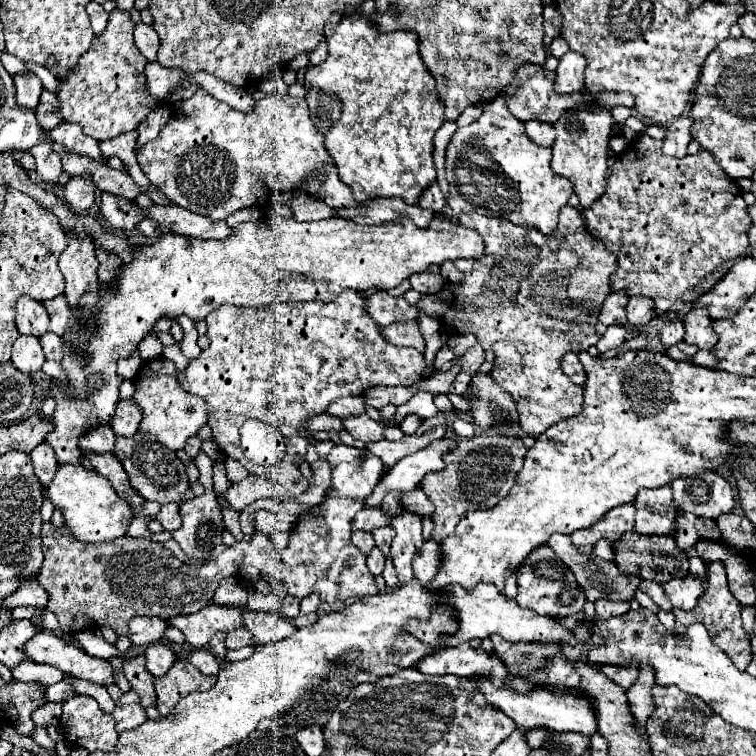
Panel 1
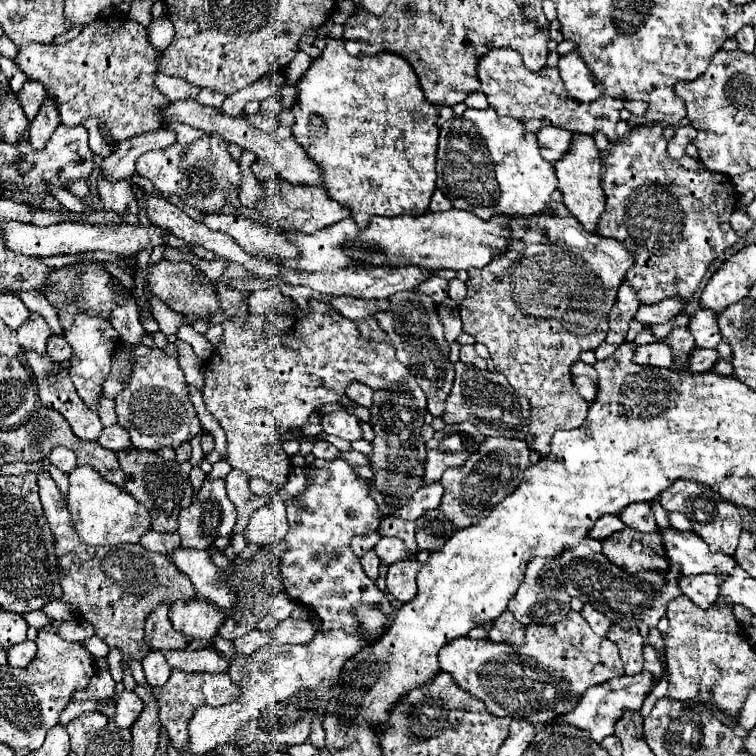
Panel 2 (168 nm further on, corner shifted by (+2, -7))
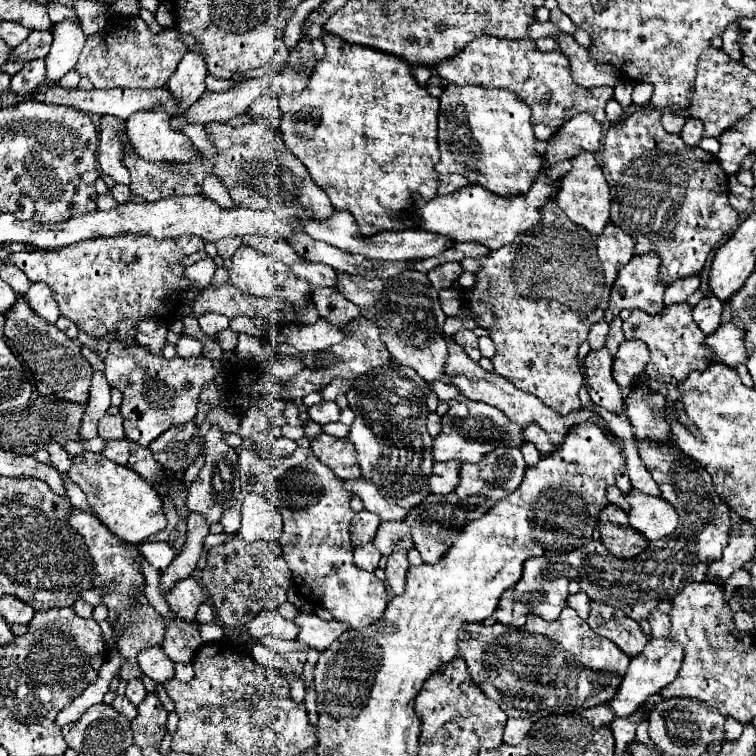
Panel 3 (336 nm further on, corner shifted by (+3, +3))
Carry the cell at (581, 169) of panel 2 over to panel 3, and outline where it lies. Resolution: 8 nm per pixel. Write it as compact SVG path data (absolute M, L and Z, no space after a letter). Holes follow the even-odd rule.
M580 152L572 160L570 172L566 172L558 182L556 202L568 214L568 218L584 226L592 234L600 234L610 220L610 186L602 174L602 168L592 152Z

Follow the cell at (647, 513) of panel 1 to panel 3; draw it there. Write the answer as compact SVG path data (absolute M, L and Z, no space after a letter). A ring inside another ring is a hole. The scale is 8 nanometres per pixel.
M608 486L606 494L608 494L608 500L610 500L612 504L616 504L616 506L620 506L624 512L628 512L628 502L624 500L624 494L622 494L616 486Z

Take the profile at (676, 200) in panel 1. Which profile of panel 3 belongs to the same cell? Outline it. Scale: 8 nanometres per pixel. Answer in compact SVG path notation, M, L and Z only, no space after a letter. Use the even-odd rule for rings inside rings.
M646 106L646 108L640 108L638 112L630 114L626 120L622 122L616 122L608 128L606 136L604 136L604 152L602 152L602 170L604 170L604 176L606 176L606 182L610 184L610 194L612 194L612 212L610 212L610 220L620 226L620 230L624 230L628 236L634 238L636 242L636 252L634 254L648 254L648 252L654 252L660 256L660 280L670 284L670 282L676 282L680 278L688 278L688 276L696 276L700 274L708 254L714 250L716 244L724 242L736 228L738 228L738 214L730 208L728 204L728 176L724 174L724 170L720 170L720 164L716 162L716 156L712 156L710 152L704 152L700 146L688 146L680 140L678 134L670 134L662 128L660 124L660 116L662 116L662 110L654 108L654 106Z

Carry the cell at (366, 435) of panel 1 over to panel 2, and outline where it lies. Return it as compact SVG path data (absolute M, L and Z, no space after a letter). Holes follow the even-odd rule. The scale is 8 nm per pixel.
M335 410L335 412L323 414L321 416L321 426L323 426L323 432L333 434L337 438L343 438L347 442L353 442L353 440L361 438L359 420L345 410Z

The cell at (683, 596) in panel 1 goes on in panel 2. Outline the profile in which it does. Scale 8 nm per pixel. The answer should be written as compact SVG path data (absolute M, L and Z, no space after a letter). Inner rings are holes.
M697 574L697 576L683 576L681 590L689 600L693 600L699 608L709 608L713 600L719 598L719 586L725 582L727 574Z

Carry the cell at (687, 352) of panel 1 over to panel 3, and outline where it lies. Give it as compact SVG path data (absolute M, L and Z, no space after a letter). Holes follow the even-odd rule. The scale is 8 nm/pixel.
M734 322L722 324L714 334L706 336L706 348L712 352L714 360L720 360L730 368L744 364L744 328Z

